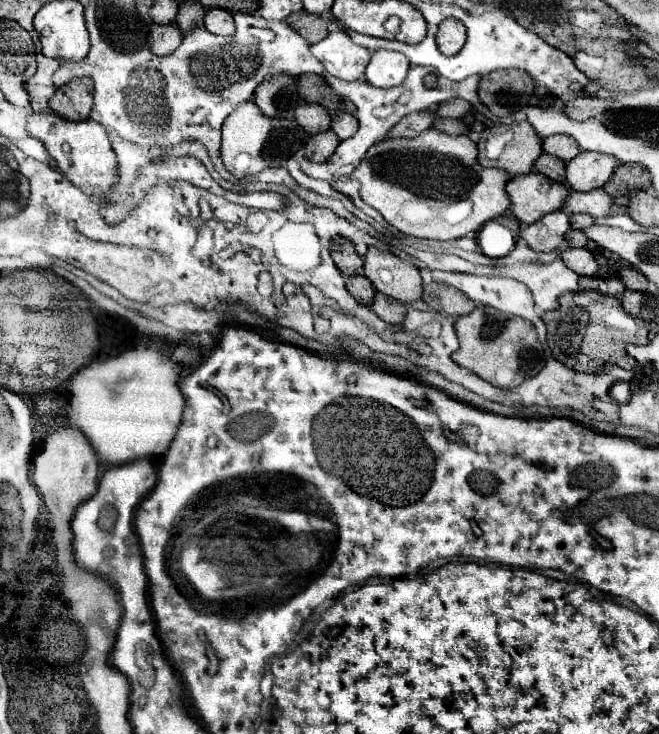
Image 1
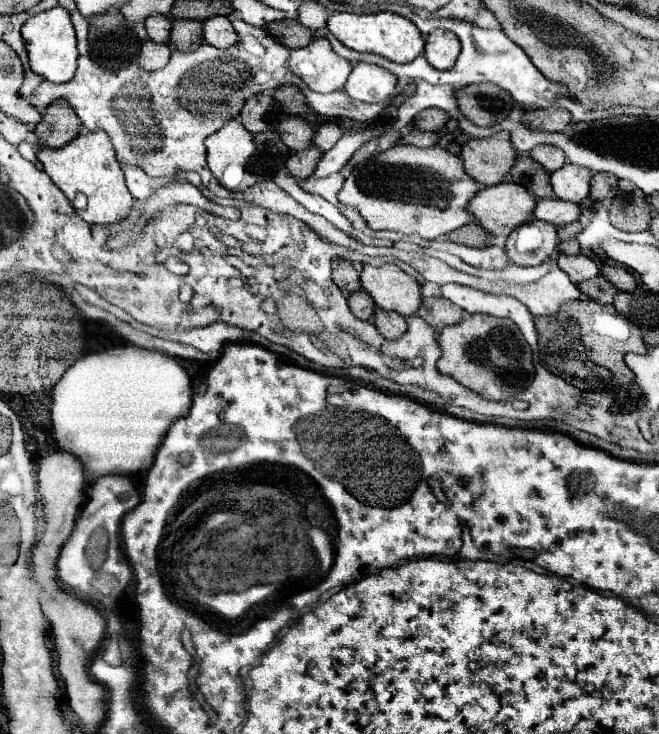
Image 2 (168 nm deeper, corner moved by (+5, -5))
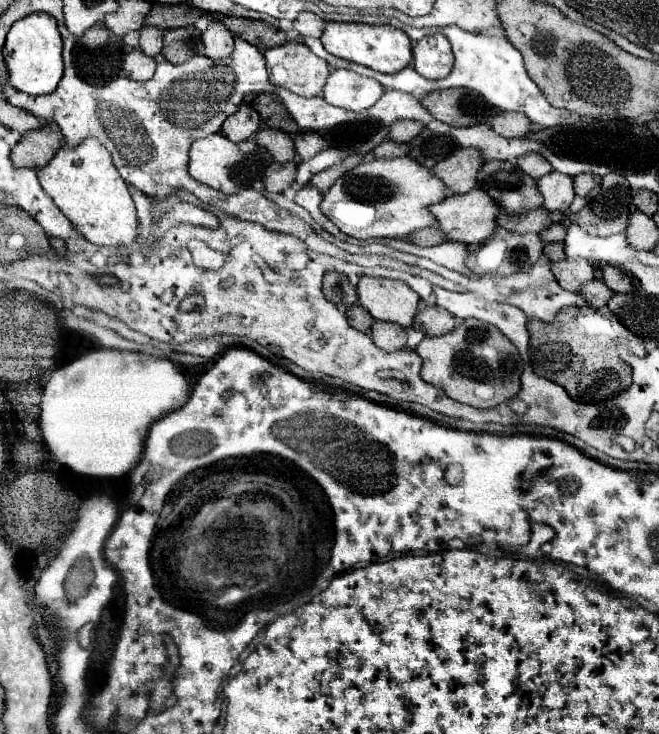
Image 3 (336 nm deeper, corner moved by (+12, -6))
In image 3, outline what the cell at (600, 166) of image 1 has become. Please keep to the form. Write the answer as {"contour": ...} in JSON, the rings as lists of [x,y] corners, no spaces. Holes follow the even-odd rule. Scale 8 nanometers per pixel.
{"contour":[[[550,172],[538,180],[538,190],[544,196],[544,208],[566,212],[574,200],[574,178],[562,172]]]}

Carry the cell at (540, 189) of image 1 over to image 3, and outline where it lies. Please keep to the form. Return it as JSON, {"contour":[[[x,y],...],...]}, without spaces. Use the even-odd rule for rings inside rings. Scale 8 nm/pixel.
{"contour":[[[474,188],[472,192],[466,192],[466,194],[450,194],[444,202],[434,204],[434,208],[430,210],[438,218],[438,226],[446,232],[448,240],[456,240],[456,242],[474,246],[474,244],[482,244],[484,240],[488,240],[492,232],[498,228],[500,206],[482,188]]]}

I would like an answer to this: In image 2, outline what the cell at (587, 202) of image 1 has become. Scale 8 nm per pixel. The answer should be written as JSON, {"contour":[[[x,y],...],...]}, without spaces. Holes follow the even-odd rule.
{"contour":[[[539,199],[531,217],[559,227],[559,225],[577,221],[579,213],[581,213],[581,207],[577,203],[567,203],[561,199]]]}

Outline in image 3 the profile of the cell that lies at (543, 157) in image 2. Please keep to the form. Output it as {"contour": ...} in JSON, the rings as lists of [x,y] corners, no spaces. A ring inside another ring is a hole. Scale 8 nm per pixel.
{"contour":[[[530,152],[530,154],[520,156],[518,158],[518,166],[526,174],[530,174],[534,180],[538,180],[544,174],[550,174],[552,172],[552,164],[548,164],[548,160],[542,154],[538,154],[538,152]]]}

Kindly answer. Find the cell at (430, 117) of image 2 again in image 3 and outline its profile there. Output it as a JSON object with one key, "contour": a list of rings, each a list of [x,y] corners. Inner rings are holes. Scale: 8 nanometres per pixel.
{"contour":[[[398,120],[390,128],[390,138],[394,142],[412,142],[420,132],[424,130],[424,124],[418,120]]]}

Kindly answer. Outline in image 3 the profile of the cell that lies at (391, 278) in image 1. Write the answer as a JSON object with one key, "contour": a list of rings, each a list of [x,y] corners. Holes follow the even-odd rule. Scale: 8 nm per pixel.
{"contour":[[[360,276],[356,292],[358,304],[364,306],[376,320],[394,322],[402,328],[412,324],[420,296],[406,282]]]}

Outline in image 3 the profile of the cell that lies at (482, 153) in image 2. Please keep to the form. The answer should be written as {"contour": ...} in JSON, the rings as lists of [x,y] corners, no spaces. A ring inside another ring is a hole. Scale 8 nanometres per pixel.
{"contour":[[[458,148],[434,166],[434,174],[446,182],[454,194],[466,194],[478,184],[484,156],[478,148]]]}

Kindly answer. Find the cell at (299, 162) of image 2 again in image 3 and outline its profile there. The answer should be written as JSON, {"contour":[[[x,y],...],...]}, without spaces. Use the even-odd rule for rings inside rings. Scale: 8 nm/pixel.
{"contour":[[[288,162],[288,164],[270,164],[264,176],[264,186],[270,192],[284,192],[286,188],[292,186],[294,178],[298,172],[298,164],[296,162]]]}

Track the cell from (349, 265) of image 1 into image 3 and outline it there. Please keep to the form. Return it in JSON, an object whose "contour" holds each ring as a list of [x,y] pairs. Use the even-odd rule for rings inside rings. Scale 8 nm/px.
{"contour":[[[326,272],[324,274],[324,284],[322,284],[324,296],[338,304],[338,306],[352,306],[358,302],[356,288],[350,284],[350,280],[340,274],[340,272]]]}

